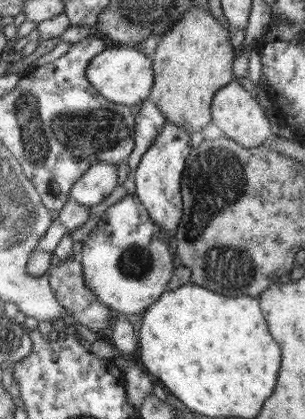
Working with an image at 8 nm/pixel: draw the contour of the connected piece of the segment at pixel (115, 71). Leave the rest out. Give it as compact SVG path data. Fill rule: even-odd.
M135 47L110 48L101 51L99 55L93 57L85 74L87 80L105 96L105 99L126 106L141 104L147 100L154 83L151 57Z

